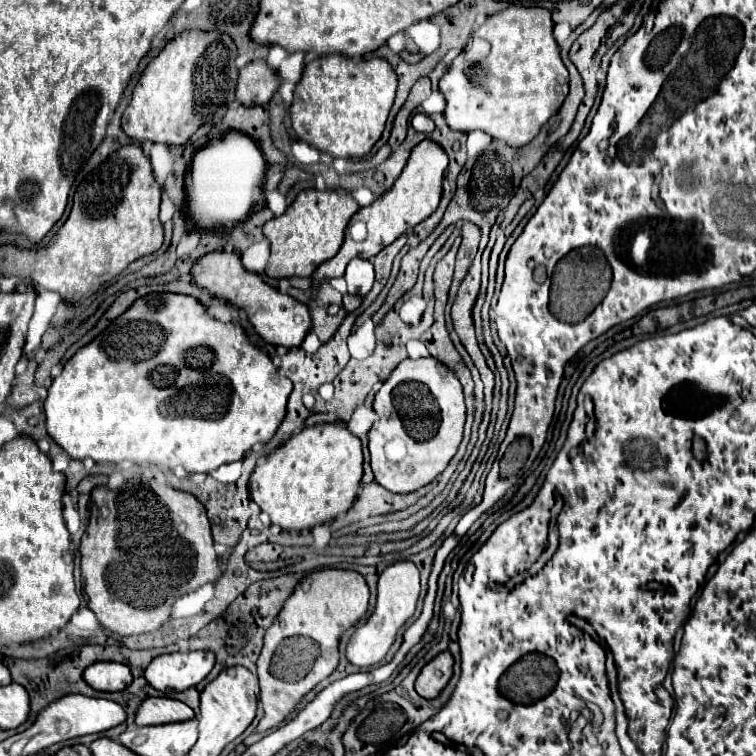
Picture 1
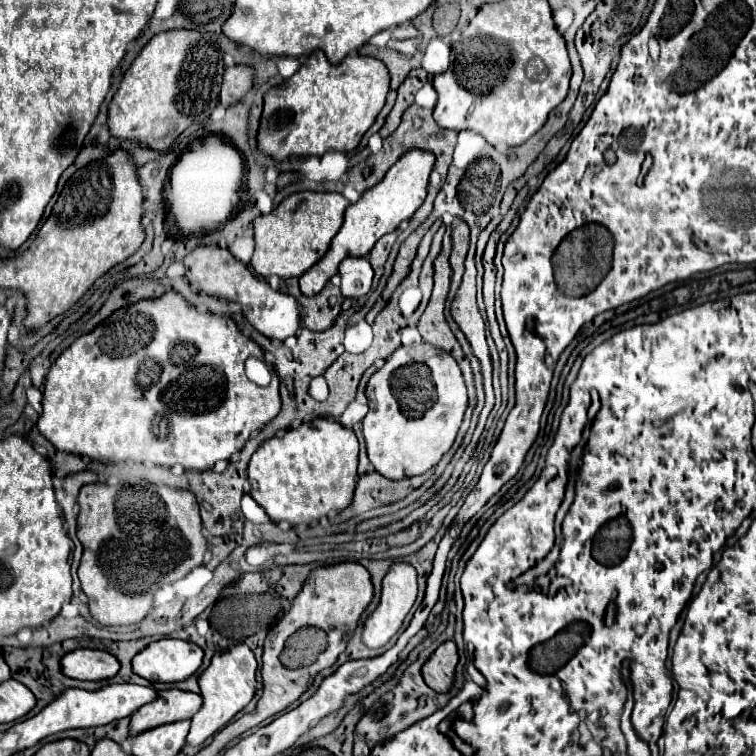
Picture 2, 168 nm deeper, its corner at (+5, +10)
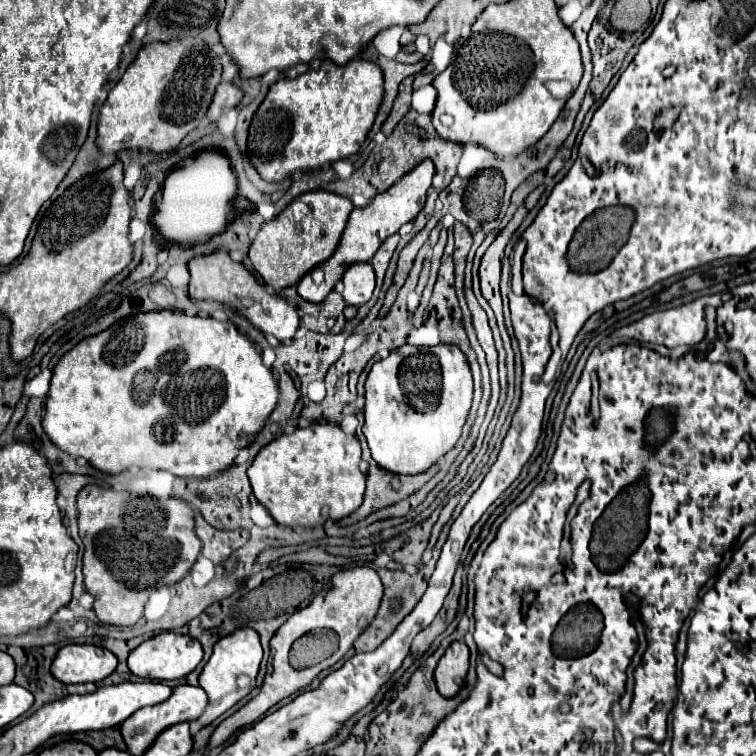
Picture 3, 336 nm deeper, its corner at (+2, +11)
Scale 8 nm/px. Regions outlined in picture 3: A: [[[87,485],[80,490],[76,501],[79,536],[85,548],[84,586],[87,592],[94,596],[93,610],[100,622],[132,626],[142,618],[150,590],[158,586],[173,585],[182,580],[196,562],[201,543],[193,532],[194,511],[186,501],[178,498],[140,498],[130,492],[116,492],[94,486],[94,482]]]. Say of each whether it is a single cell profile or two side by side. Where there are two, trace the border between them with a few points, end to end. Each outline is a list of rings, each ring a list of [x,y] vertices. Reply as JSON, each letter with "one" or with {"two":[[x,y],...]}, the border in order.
{"A":"one"}

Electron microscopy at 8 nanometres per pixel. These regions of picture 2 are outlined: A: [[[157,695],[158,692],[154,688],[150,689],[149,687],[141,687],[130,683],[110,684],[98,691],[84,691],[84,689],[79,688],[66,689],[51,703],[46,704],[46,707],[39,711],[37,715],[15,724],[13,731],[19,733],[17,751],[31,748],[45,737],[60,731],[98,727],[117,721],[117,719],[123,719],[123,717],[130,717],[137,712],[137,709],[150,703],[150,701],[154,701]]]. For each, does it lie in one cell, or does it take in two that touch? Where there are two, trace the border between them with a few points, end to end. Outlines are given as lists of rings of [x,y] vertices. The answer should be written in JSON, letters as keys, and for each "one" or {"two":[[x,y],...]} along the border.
{"A":"one"}

